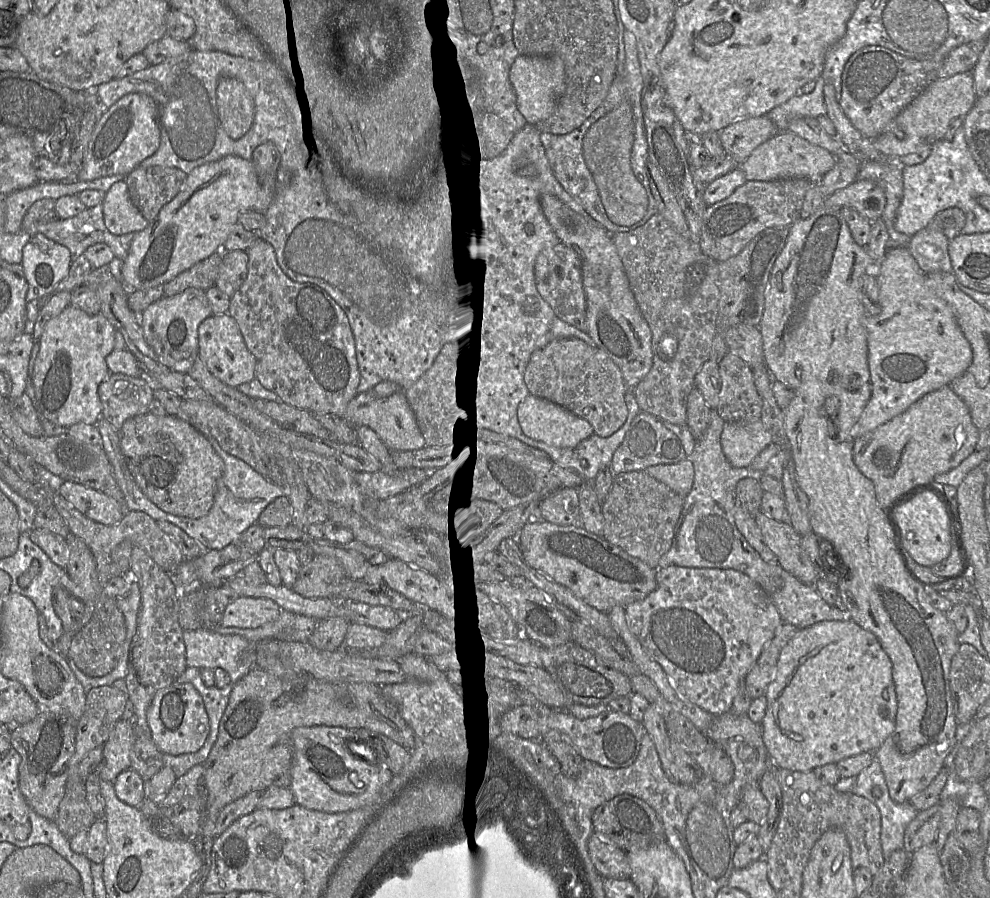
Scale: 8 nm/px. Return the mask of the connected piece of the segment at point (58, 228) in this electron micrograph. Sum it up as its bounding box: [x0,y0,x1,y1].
[33,202,135,261]

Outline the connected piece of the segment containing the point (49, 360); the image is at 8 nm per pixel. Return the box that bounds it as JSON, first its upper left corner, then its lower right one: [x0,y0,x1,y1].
[33,305,115,428]

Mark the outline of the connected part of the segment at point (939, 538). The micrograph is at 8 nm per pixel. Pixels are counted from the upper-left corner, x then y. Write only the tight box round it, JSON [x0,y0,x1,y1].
[895,492,951,567]

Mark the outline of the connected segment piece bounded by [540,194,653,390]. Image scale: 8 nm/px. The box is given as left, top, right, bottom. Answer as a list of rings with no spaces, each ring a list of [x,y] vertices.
[[[542,195],[540,204],[560,242],[572,249],[581,259],[586,296],[586,333],[620,369],[627,390],[633,389],[651,370],[652,333],[630,288],[612,235],[590,216],[579,214],[553,195]]]

